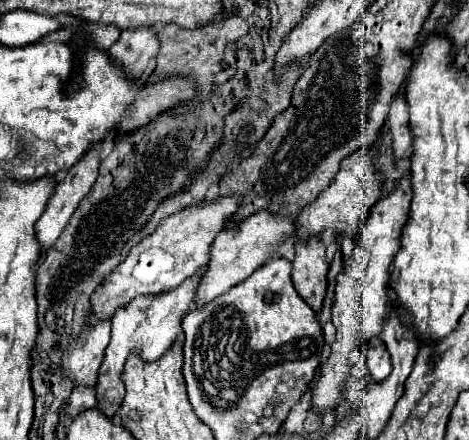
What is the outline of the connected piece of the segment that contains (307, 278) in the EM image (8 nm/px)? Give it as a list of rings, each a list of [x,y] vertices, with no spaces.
[[[299,241],[295,245],[293,259],[293,285],[315,313],[321,311],[321,303],[327,291],[329,263],[325,257],[327,245],[323,241]]]

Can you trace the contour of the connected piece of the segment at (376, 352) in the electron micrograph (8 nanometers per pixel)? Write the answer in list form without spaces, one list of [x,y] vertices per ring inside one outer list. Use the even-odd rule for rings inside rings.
[[[383,343],[375,345],[367,353],[367,367],[375,381],[383,381],[391,373],[391,355]]]

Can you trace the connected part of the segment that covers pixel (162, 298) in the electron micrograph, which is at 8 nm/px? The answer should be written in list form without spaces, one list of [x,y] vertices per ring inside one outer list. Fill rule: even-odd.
[[[203,273],[195,275],[193,279],[183,281],[179,289],[173,289],[171,293],[159,293],[159,297],[139,297],[139,301],[131,301],[127,309],[117,309],[113,315],[113,329],[111,329],[111,343],[105,351],[105,361],[99,371],[97,379],[97,407],[107,415],[113,417],[117,409],[123,403],[123,379],[121,371],[131,351],[137,351],[145,361],[159,359],[175,341],[177,333],[181,331],[181,319],[191,311],[191,301],[195,297],[195,285],[199,285],[199,277]]]

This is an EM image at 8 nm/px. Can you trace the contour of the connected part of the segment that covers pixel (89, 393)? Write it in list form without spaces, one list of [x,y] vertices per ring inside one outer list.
[[[91,387],[91,389],[73,389],[67,413],[71,417],[75,417],[81,411],[91,409],[91,407],[95,407],[95,387]]]

